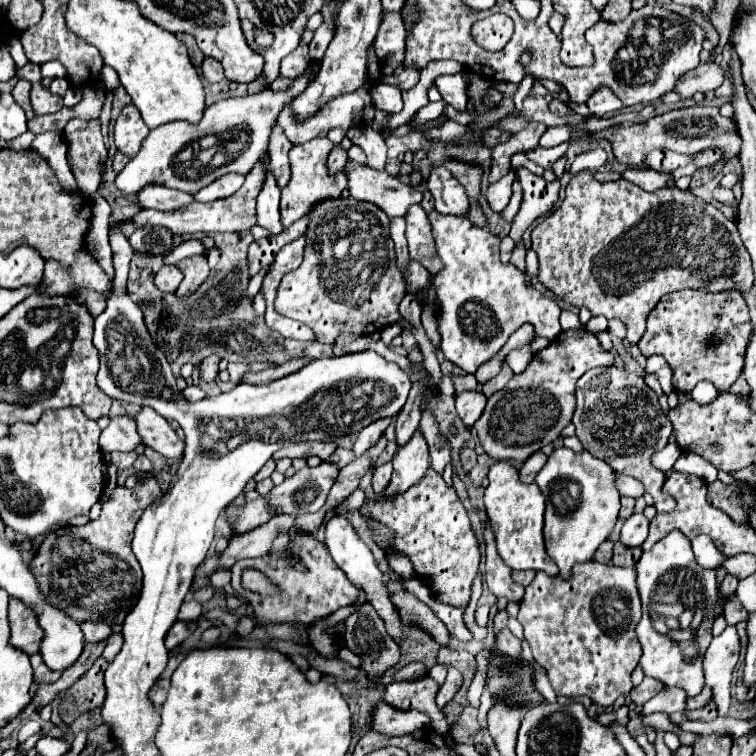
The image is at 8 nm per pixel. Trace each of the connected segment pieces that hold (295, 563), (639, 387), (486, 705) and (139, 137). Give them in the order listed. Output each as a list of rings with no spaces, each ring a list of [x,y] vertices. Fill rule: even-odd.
[[[288,531],[286,535],[280,535],[280,539],[276,539],[272,547],[272,553],[266,555],[264,559],[244,559],[236,563],[232,567],[232,587],[244,599],[248,599],[250,607],[256,611],[258,617],[278,621],[278,623],[298,621],[304,625],[314,625],[316,621],[332,615],[340,607],[348,607],[358,601],[358,589],[352,583],[348,583],[348,577],[344,575],[344,571],[336,567],[324,543],[316,541],[314,535],[296,533],[296,531],[294,535],[292,531]],[[244,569],[256,569],[264,573],[276,587],[280,587],[280,593],[270,597],[256,597],[248,593],[240,585],[240,573]]]
[[[596,367],[584,373],[576,385],[576,411],[572,423],[576,425],[576,437],[586,451],[604,459],[616,473],[630,475],[644,483],[646,493],[654,497],[658,511],[674,509],[676,501],[664,491],[666,473],[652,465],[652,455],[668,445],[672,423],[658,405],[658,395],[646,387],[644,377],[638,373],[626,373],[618,367]]]
[[[485,685],[483,693],[480,698],[480,706],[478,709],[478,721],[480,724],[480,728],[483,731],[486,731],[487,729],[486,715],[490,707],[492,707],[492,705],[493,705],[493,699],[492,699],[491,693],[488,687]]]
[[[126,105],[114,125],[114,139],[118,151],[122,151],[128,157],[134,157],[140,151],[142,141],[148,135],[146,123],[140,119],[140,113],[136,111],[134,105]]]

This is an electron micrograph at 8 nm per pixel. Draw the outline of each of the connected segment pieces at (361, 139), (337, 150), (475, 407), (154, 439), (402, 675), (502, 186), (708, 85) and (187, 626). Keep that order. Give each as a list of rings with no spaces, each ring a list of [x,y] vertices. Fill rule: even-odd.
[[[362,125],[362,127],[352,127],[348,131],[348,139],[362,147],[366,157],[368,157],[368,165],[372,169],[384,169],[384,163],[386,163],[386,143],[384,143],[384,137],[374,131],[372,127],[368,125]]]
[[[336,145],[336,147],[332,149],[330,157],[328,157],[328,169],[330,169],[332,173],[336,173],[336,171],[340,171],[340,169],[346,165],[346,161],[348,161],[346,149],[344,149],[342,145]]]
[[[466,391],[456,395],[456,413],[466,427],[472,427],[480,419],[484,405],[486,405],[486,397],[478,391]]]
[[[144,407],[136,415],[136,425],[142,437],[142,443],[164,455],[166,459],[182,459],[184,457],[184,443],[170,427],[170,423],[160,417],[150,407]]]
[[[412,663],[412,665],[406,665],[406,667],[402,667],[400,671],[396,671],[394,681],[414,679],[414,677],[420,677],[420,675],[424,675],[424,665],[422,665],[422,663]]]
[[[510,171],[506,177],[502,177],[500,181],[492,183],[486,191],[486,199],[490,203],[490,209],[494,213],[504,211],[504,207],[508,205],[510,197],[512,197],[512,181],[514,181],[514,171]]]
[[[702,63],[700,67],[688,71],[684,79],[680,79],[680,87],[676,91],[682,95],[682,99],[690,99],[698,91],[706,93],[718,89],[724,79],[726,71],[718,63]]]
[[[176,621],[168,633],[166,633],[166,647],[172,651],[176,649],[192,631],[196,629],[196,623],[194,621]]]

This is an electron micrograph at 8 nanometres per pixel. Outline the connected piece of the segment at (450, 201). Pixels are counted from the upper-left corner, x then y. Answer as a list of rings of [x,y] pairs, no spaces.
[[[434,167],[428,177],[428,189],[434,195],[436,211],[442,215],[466,217],[470,211],[466,189],[444,167]]]

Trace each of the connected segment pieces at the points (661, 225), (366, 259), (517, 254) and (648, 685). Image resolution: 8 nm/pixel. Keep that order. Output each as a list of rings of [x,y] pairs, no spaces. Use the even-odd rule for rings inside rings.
[[[590,171],[574,175],[566,187],[562,205],[534,227],[532,249],[540,261],[538,279],[544,287],[578,309],[582,305],[588,307],[592,315],[622,319],[628,327],[626,339],[630,343],[640,341],[646,331],[646,317],[662,295],[692,287],[704,287],[708,291],[748,291],[754,281],[752,261],[748,259],[736,221],[728,219],[720,209],[704,203],[692,191],[674,187],[648,193],[626,179],[600,183]]]
[[[338,197],[318,203],[308,217],[306,261],[296,273],[288,273],[282,279],[275,308],[290,319],[306,323],[320,343],[332,343],[340,333],[372,335],[398,323],[398,305],[406,295],[406,289],[396,267],[388,215],[372,203]]]
[[[522,239],[516,243],[516,249],[514,249],[514,253],[512,253],[510,263],[514,263],[514,265],[526,275],[526,247],[524,247],[524,241],[522,241]]]
[[[644,677],[642,685],[638,685],[638,687],[632,689],[630,699],[632,699],[632,703],[634,703],[636,707],[642,707],[648,699],[652,699],[652,697],[654,697],[658,691],[662,691],[662,689],[664,689],[662,683],[656,683],[656,679],[648,679],[648,677]]]

